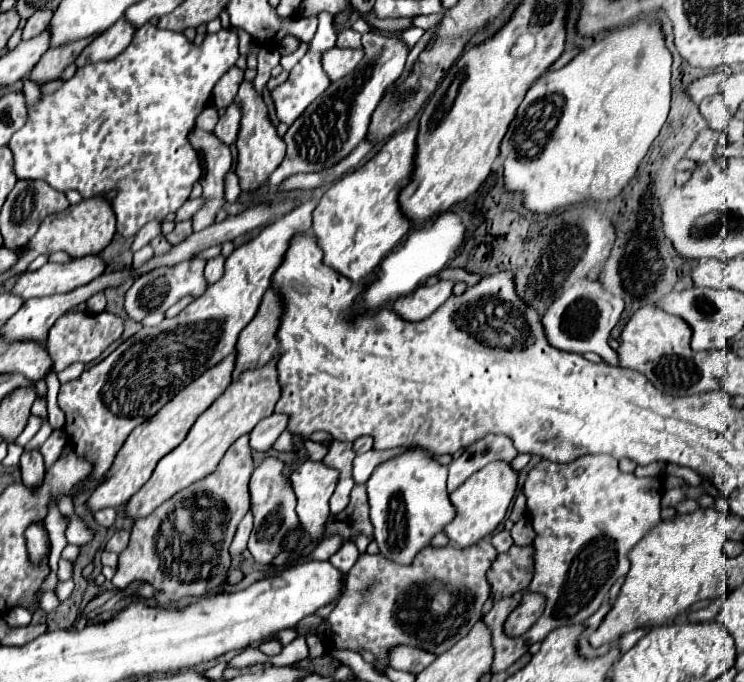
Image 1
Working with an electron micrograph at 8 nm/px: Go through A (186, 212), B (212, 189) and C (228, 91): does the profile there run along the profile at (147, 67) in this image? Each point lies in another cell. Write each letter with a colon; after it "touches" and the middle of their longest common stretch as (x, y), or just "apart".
A: touches (180, 206)
B: touches (197, 153)
C: touches (217, 81)

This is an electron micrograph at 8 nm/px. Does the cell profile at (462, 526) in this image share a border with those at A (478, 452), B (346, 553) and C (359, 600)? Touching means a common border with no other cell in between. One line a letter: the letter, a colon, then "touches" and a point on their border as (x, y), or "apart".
A: touches (480, 469)
B: apart
C: touches (469, 545)

